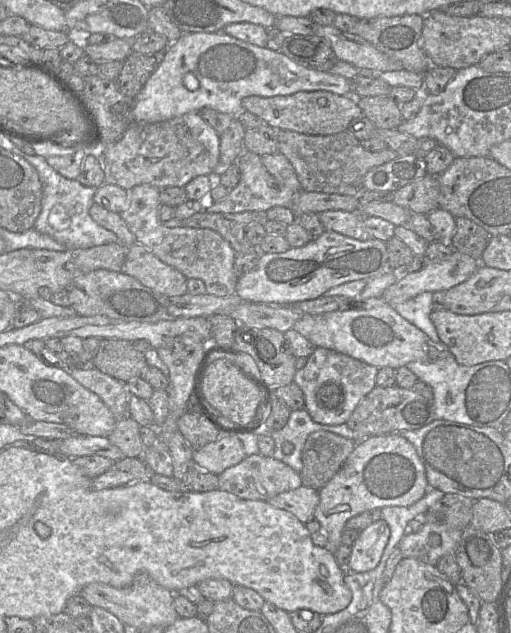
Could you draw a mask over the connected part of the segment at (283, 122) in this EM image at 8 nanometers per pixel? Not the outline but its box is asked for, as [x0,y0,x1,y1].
[241,91,363,135]

